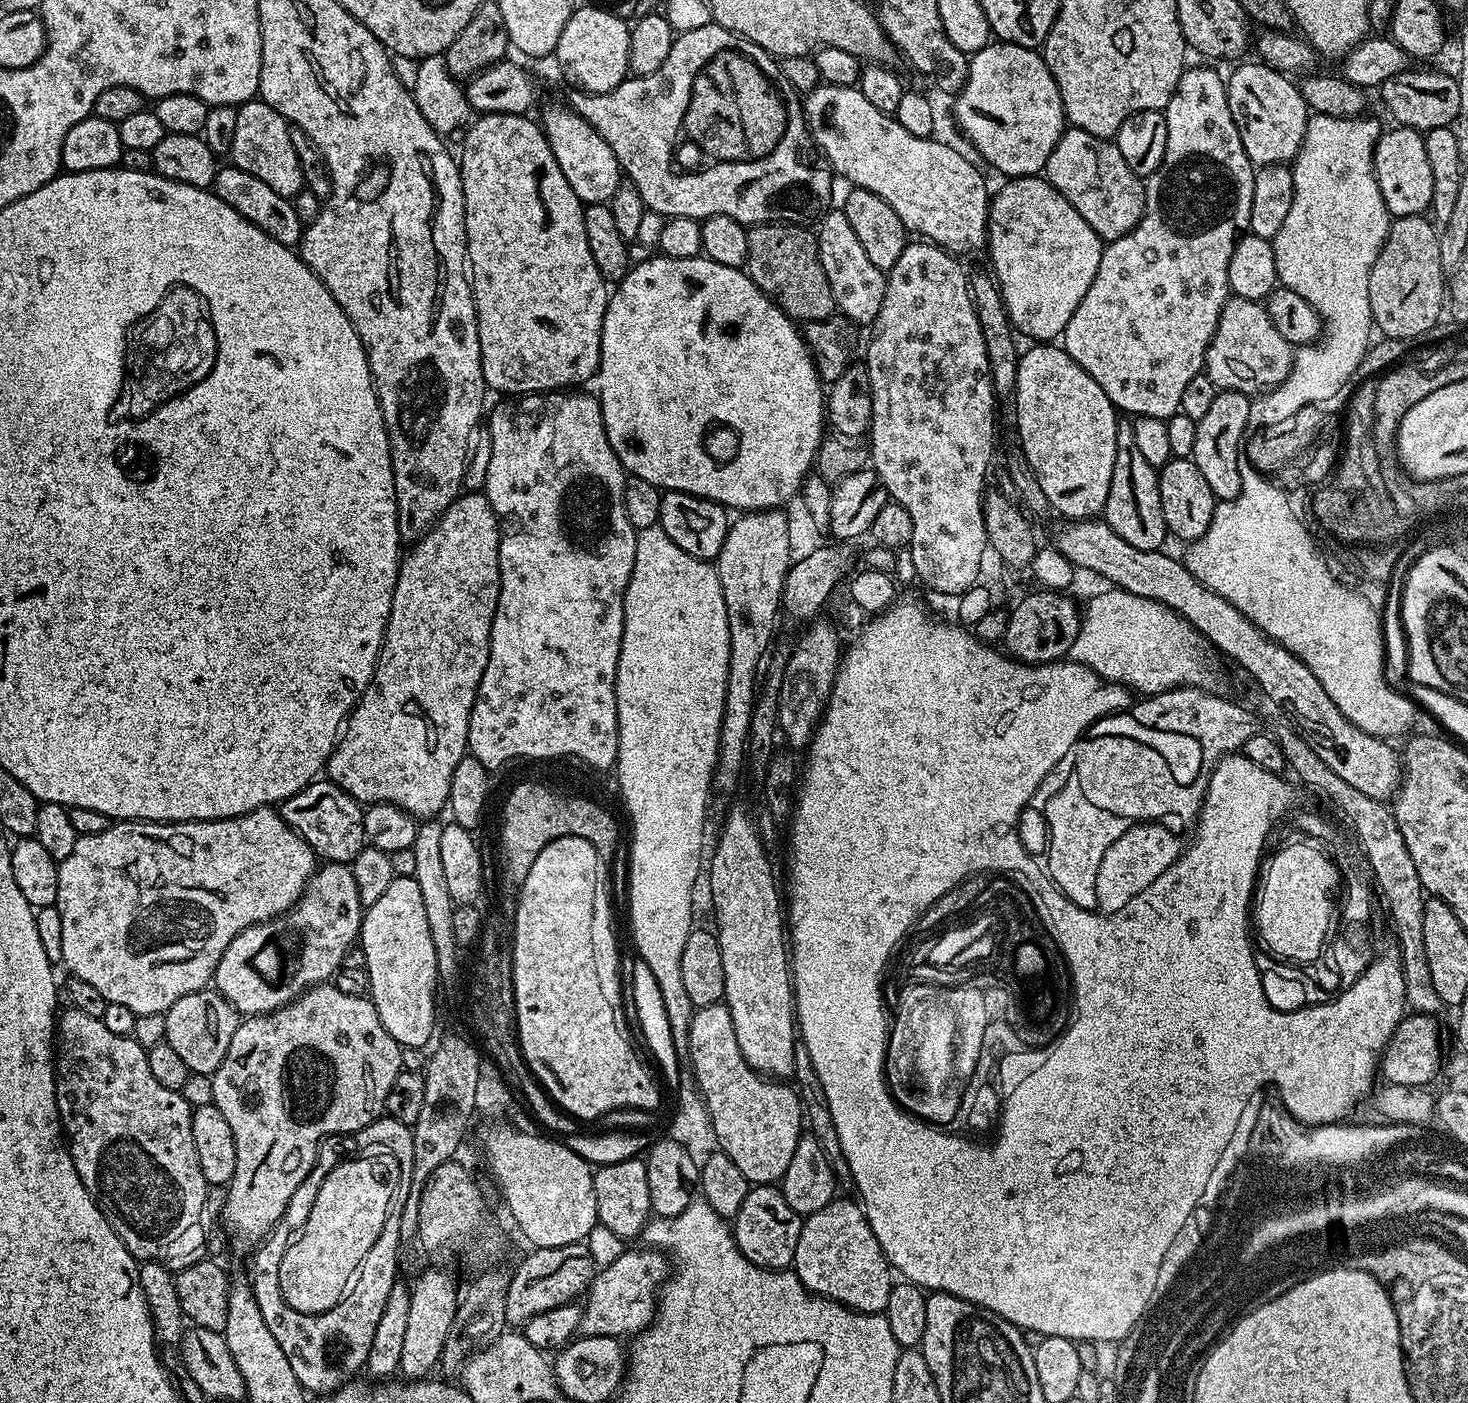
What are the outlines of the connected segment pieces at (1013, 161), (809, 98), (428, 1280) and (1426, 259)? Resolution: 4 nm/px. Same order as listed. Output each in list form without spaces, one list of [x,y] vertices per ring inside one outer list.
[[[990,42],[982,50],[971,53],[968,61],[968,77],[962,86],[962,90],[955,93],[956,100],[956,124],[964,131],[964,136],[980,151],[980,156],[992,168],[997,168],[1004,175],[1004,178],[1015,178],[1017,176],[1039,176],[1045,171],[1047,159],[1050,158],[1051,152],[1066,131],[1066,117],[1064,115],[1064,107],[1062,106],[1062,98],[1058,86],[1054,82],[1054,78],[1050,74],[1050,70],[1046,66],[1043,55],[1035,48],[1023,48],[1017,44],[1005,44],[1003,42]]]
[[[821,83],[820,87],[814,91],[807,93],[802,100],[804,106],[804,120],[808,124],[808,130],[812,133],[812,143],[822,153],[823,159],[830,165],[833,173],[837,177],[845,176],[849,181],[849,185],[865,188],[874,194],[878,194],[878,198],[882,198],[882,202],[890,202],[890,207],[894,209],[894,214],[898,214],[898,218],[902,218],[904,227],[909,233],[918,235],[925,241],[937,244],[939,248],[953,254],[961,254],[960,252],[976,252],[985,247],[988,242],[988,206],[990,203],[990,188],[988,192],[988,184],[984,181],[984,176],[959,152],[956,148],[951,148],[948,144],[943,144],[937,138],[929,138],[926,136],[915,136],[910,134],[910,130],[904,129],[901,124],[896,121],[895,115],[878,110],[878,106],[874,106],[863,94],[860,93],[859,87],[848,87],[846,85],[832,85]]]
[[[428,1268],[410,1288],[410,1312],[407,1315],[406,1340],[403,1343],[399,1375],[408,1380],[423,1380],[428,1372],[440,1363],[440,1355],[446,1342],[446,1334],[450,1334],[450,1326],[454,1322],[454,1314],[458,1303],[456,1280],[448,1272],[439,1272],[436,1268]]]
[[[1427,215],[1419,216],[1397,216],[1388,225],[1388,237],[1370,270],[1370,310],[1372,311],[1372,323],[1375,331],[1384,338],[1398,338],[1405,342],[1411,342],[1415,336],[1424,336],[1436,324],[1436,319],[1440,316],[1440,307],[1446,304],[1446,269],[1442,266],[1440,257],[1440,233],[1437,225],[1433,223]]]

